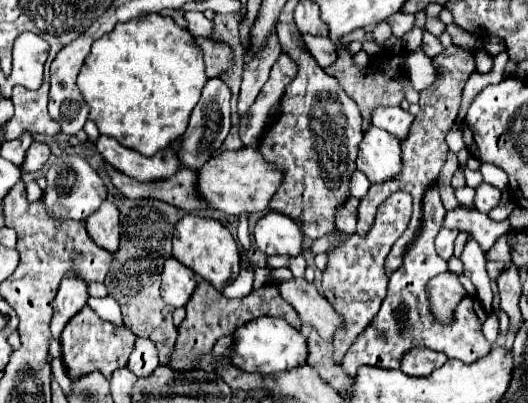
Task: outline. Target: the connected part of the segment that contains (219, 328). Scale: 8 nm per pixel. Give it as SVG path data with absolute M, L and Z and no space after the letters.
M198 279L198 285L196 285L192 297L186 303L186 319L178 327L178 339L176 339L176 345L172 349L172 357L168 361L168 367L174 369L174 371L190 371L190 369L194 369L198 359L204 357L206 353L210 353L210 349L214 347L216 339L220 339L224 335L230 335L242 323L248 323L248 321L252 321L256 317L262 317L262 315L282 317L294 329L300 329L300 325L302 325L300 317L292 309L292 305L288 305L288 301L282 299L276 283L264 285L260 289L252 289L250 295L246 295L246 297L228 299L226 295L222 295L222 291L218 291L212 285L208 285L208 281Z

